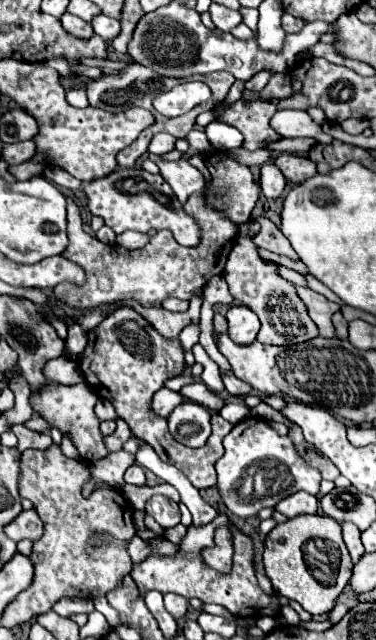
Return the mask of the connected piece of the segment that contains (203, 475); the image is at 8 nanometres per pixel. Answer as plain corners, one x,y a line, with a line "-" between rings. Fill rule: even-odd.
120,308
120,314
114,320
114,324
112,322
106,324
104,320
100,326
90,330
88,342
90,344
84,350
84,360
80,362
80,366
88,370
86,372
88,380
94,378
110,392
110,402
114,404
118,416
128,422
134,436
146,440
164,462
174,464
178,470
182,470
194,488
202,490
214,486
216,484
214,464
224,454
222,438
232,430
232,424
218,414
212,415
212,432
208,442
202,448
188,448
172,438
166,426
166,418
160,418
152,414
152,410
148,410
148,398
152,398
152,394
162,388
164,380
182,374
186,366
184,352
180,350
180,342
168,340
164,336
160,338
160,334
152,328
152,324
130,308
-
102,342
114,342
114,344
102,344

